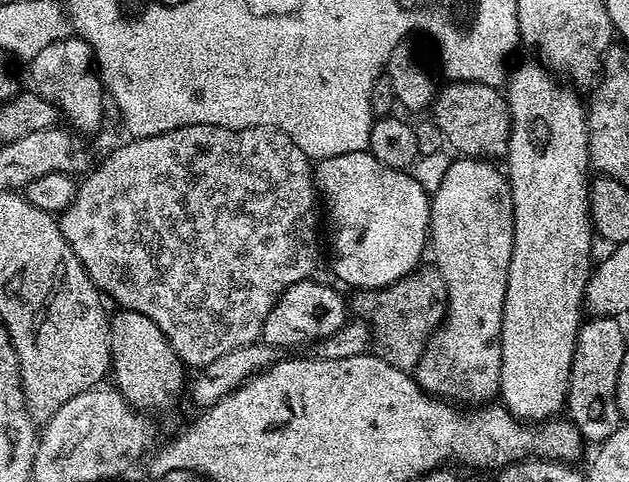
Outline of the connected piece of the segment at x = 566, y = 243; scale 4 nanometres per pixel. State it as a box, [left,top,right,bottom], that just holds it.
[500,61,596,424]

